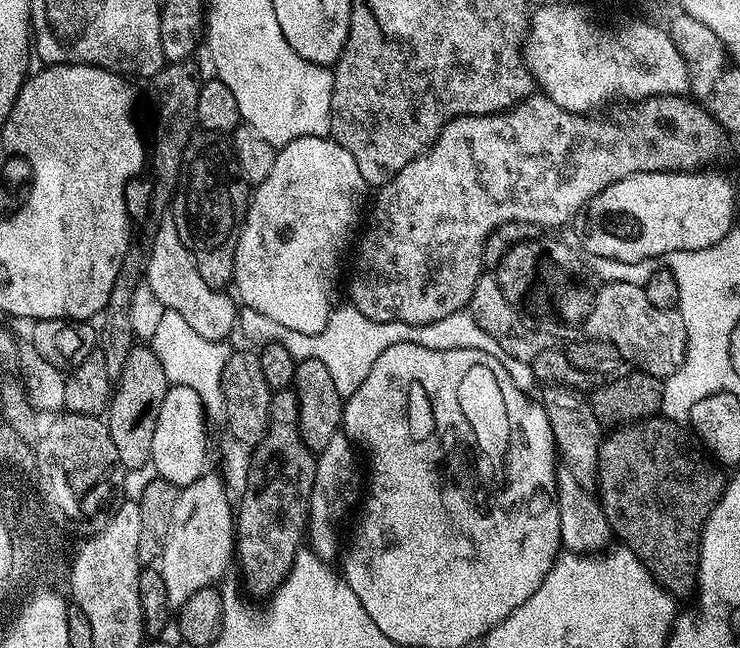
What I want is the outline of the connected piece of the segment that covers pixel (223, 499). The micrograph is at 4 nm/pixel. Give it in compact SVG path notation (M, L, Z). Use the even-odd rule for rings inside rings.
M205 474L180 489L178 502L174 502L174 515L170 518L170 534L166 534L164 549L158 561L162 582L166 582L166 598L169 605L179 606L203 588L219 585L224 571L234 560L234 500L231 500L230 489L224 483L223 475Z

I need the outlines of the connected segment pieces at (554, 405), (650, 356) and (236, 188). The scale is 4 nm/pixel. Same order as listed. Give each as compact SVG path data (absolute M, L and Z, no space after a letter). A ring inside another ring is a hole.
M548 386L543 390L545 392L542 403L556 443L559 467L570 470L570 475L576 479L578 486L589 490L595 489L598 474L598 450L602 439L600 420L594 414L591 403L579 391L557 386Z
M608 282L600 289L603 295L596 305L596 312L589 314L586 321L587 335L607 342L613 349L616 347L621 358L632 363L629 365L633 369L661 378L675 374L684 361L688 341L679 311L658 310L650 306L643 287L638 284Z
M200 130L193 135L182 158L180 180L170 205L178 234L190 250L202 282L221 290L233 283L234 254L242 223L238 212L236 216L236 196L242 195L245 188L236 167L233 145L224 140L227 139L219 132Z

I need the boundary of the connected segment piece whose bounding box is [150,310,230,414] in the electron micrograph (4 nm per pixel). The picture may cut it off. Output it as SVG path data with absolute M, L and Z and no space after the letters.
M167 310L159 319L157 330L150 339L152 352L162 362L162 370L166 370L166 378L172 384L190 386L202 398L205 413L223 413L224 395L222 394L222 374L230 355L229 345L222 340L202 338L182 318L181 314L174 314Z

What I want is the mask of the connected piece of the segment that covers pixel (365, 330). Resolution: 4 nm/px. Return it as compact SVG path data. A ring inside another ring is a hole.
M351 306L333 307L330 318L324 329L318 334L298 334L298 330L286 330L278 326L266 314L258 314L258 310L250 310L241 307L238 312L238 332L241 332L248 340L253 340L256 346L282 343L290 350L290 354L299 362L306 358L318 358L318 362L326 365L330 370L330 379L334 381L334 387L338 394L345 398L352 396L358 386L370 374L370 366L378 362L378 354L395 344L410 342L418 346L426 346L432 350L482 350L492 352L494 345L490 334L478 326L478 322L472 317L471 311L446 314L446 318L438 318L438 322L429 324L403 324L402 322L386 322L375 324L370 318L366 318Z

